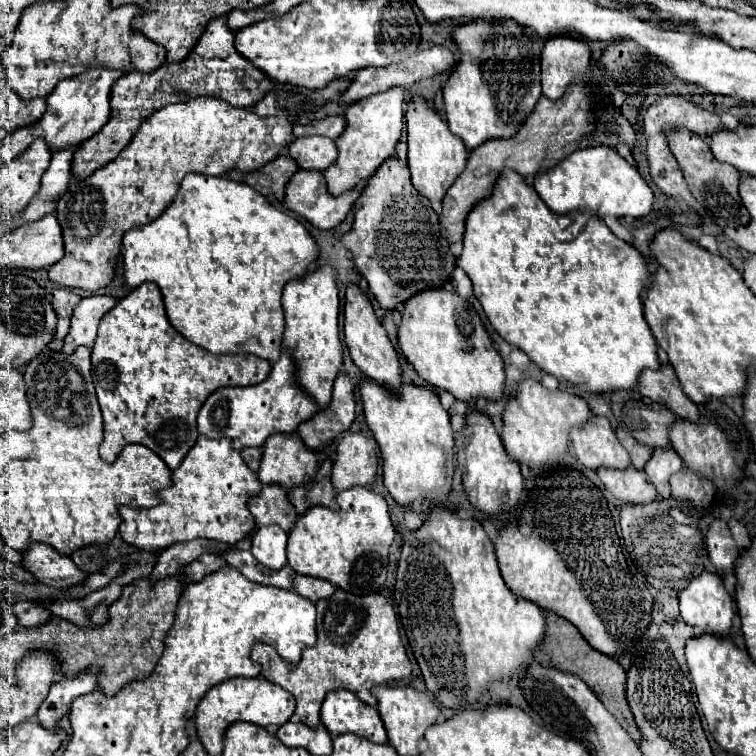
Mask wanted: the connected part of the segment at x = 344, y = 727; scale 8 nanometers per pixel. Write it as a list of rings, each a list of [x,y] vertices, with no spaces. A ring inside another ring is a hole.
[[[332,690],[322,702],[320,718],[332,736],[354,732],[376,744],[386,742],[384,722],[374,706],[364,704],[350,690]]]

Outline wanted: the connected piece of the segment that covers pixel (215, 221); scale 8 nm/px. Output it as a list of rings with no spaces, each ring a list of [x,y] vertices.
[[[188,174],[176,200],[160,218],[146,226],[136,226],[122,240],[124,276],[136,288],[142,282],[160,286],[170,324],[192,344],[212,354],[254,354],[276,362],[282,352],[284,314],[280,296],[290,280],[304,278],[308,266],[318,258],[318,246],[308,230],[290,214],[276,210],[254,188],[228,178]]]

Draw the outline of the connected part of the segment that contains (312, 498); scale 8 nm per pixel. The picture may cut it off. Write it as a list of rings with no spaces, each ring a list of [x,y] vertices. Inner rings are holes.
[[[326,460],[322,464],[322,468],[316,474],[316,480],[312,486],[302,486],[302,488],[292,488],[288,492],[288,498],[292,502],[292,506],[296,508],[298,516],[304,514],[304,510],[310,510],[314,506],[326,506],[326,508],[336,508],[336,500],[334,500],[334,486],[330,482],[330,468],[332,462]]]

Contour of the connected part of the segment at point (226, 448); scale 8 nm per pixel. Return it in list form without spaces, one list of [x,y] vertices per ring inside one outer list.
[[[200,436],[182,464],[172,472],[172,480],[174,486],[160,490],[160,504],[156,508],[120,508],[120,536],[124,536],[128,544],[150,552],[162,552],[176,542],[194,538],[208,538],[234,546],[256,528],[248,510],[248,500],[260,494],[262,484],[246,466],[240,452],[232,448],[228,438],[208,440]]]

